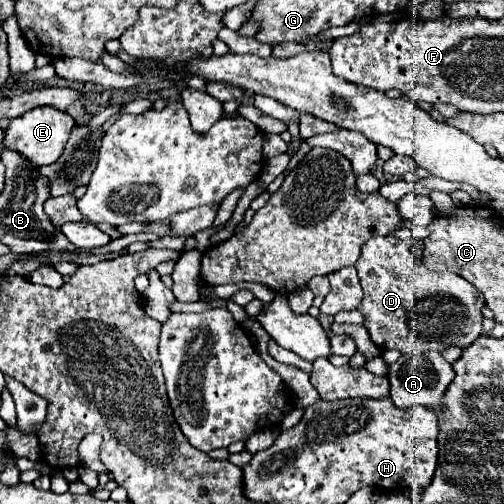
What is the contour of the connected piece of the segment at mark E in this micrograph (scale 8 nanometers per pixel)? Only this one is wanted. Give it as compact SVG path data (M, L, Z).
M35 107L31 111L23 113L21 117L11 119L9 127L5 129L3 145L23 153L31 163L35 163L39 167L49 165L49 163L55 163L59 159L59 155L63 153L73 127L75 127L75 119L69 113L59 111L55 107Z

